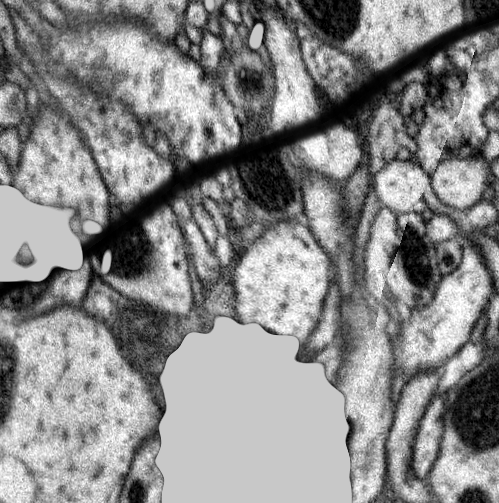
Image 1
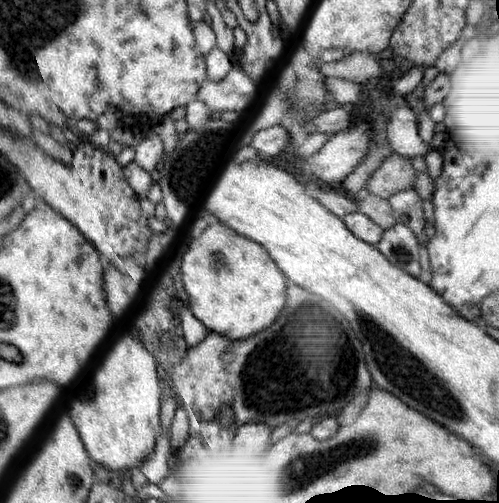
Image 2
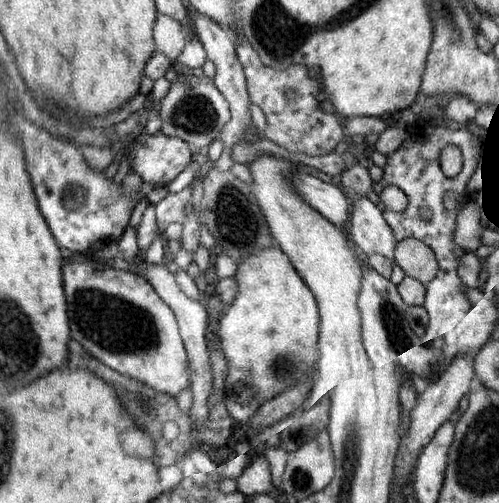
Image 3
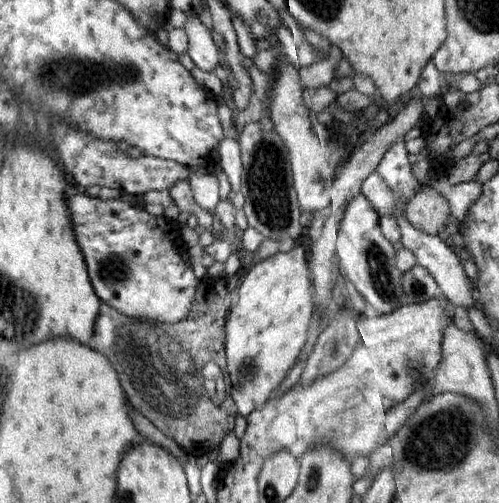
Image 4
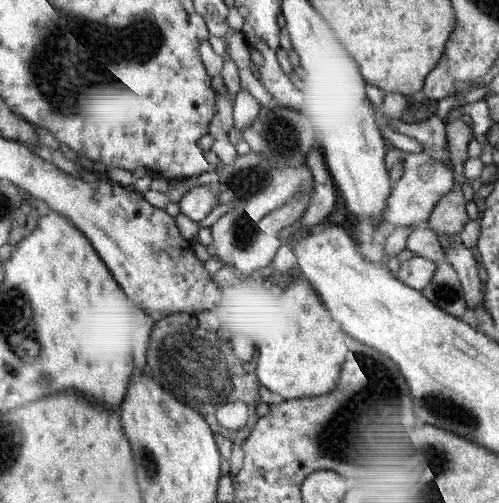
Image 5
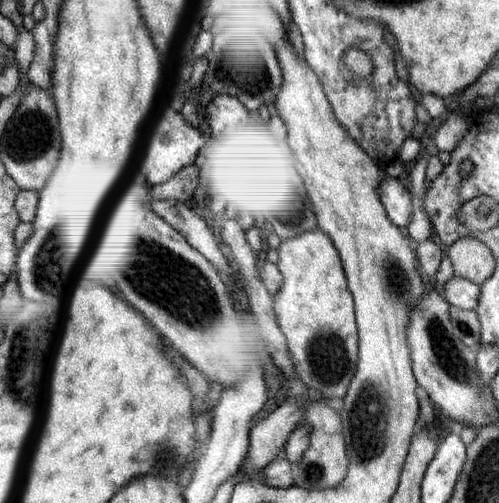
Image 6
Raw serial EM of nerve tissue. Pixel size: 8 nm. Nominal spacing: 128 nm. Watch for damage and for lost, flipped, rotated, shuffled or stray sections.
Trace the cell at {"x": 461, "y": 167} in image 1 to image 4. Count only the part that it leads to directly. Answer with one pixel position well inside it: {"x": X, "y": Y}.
{"x": 429, "y": 211}

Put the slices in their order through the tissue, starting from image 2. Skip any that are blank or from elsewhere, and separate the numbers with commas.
2, 5, 4, 1, 3, 6

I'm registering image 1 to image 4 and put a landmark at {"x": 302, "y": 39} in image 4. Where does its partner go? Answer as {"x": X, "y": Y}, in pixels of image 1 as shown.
{"x": 319, "y": 62}

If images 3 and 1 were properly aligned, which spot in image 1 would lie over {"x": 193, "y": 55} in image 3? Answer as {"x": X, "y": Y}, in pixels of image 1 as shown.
{"x": 233, "y": 0}

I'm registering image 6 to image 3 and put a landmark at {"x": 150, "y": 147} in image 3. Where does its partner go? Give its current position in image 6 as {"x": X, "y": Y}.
{"x": 211, "y": 94}

